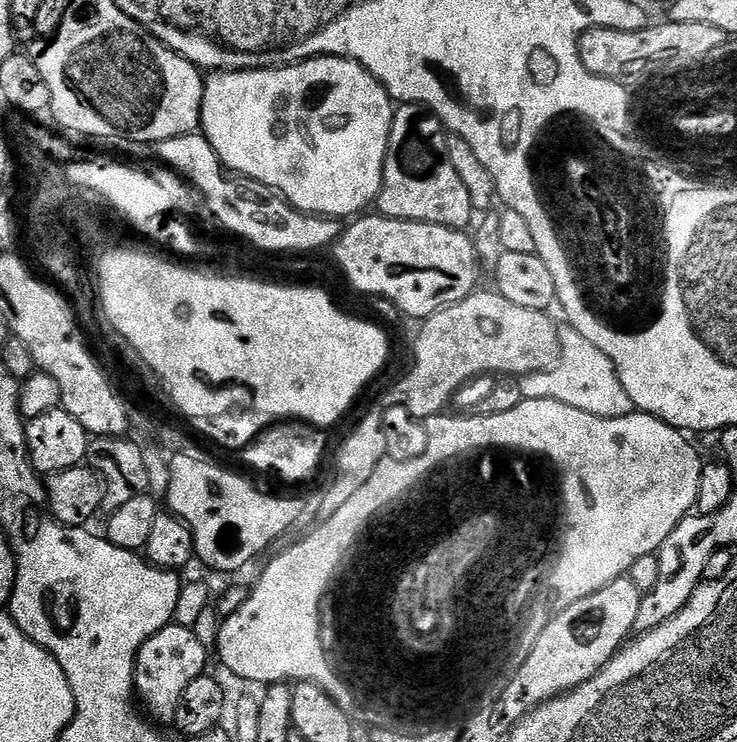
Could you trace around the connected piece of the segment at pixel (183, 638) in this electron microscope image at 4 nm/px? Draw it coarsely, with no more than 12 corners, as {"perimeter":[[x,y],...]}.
{"perimeter":[[179,622],[136,653],[135,691],[161,725],[210,652]]}

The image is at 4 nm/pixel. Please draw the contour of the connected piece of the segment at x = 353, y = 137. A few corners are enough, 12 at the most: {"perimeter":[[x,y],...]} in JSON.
{"perimeter":[[347,56],[213,71],[200,128],[299,212],[377,203],[392,97]]}

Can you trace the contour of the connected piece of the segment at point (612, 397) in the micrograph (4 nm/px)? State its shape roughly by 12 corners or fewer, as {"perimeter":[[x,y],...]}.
{"perimeter":[[571,326],[558,363],[519,381],[553,400],[607,420],[630,416],[612,359]]}

